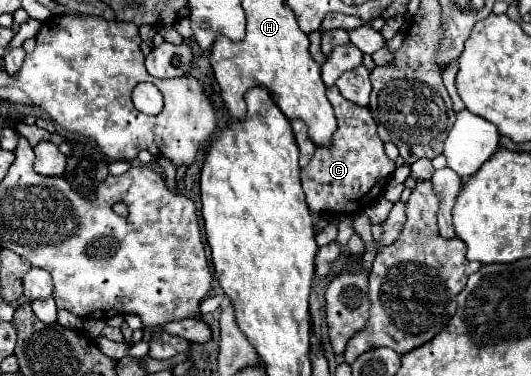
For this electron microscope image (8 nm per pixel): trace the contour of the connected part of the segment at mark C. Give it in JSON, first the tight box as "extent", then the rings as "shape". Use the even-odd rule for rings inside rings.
{"extent":[302,86,396,212],"shape":[[[330,86],[326,96],[334,106],[338,130],[334,132],[334,144],[330,148],[316,148],[310,164],[302,168],[302,188],[306,192],[306,202],[312,212],[362,212],[382,194],[396,166],[384,152],[384,142],[376,134],[376,122],[370,110],[346,100],[336,86]]]}

